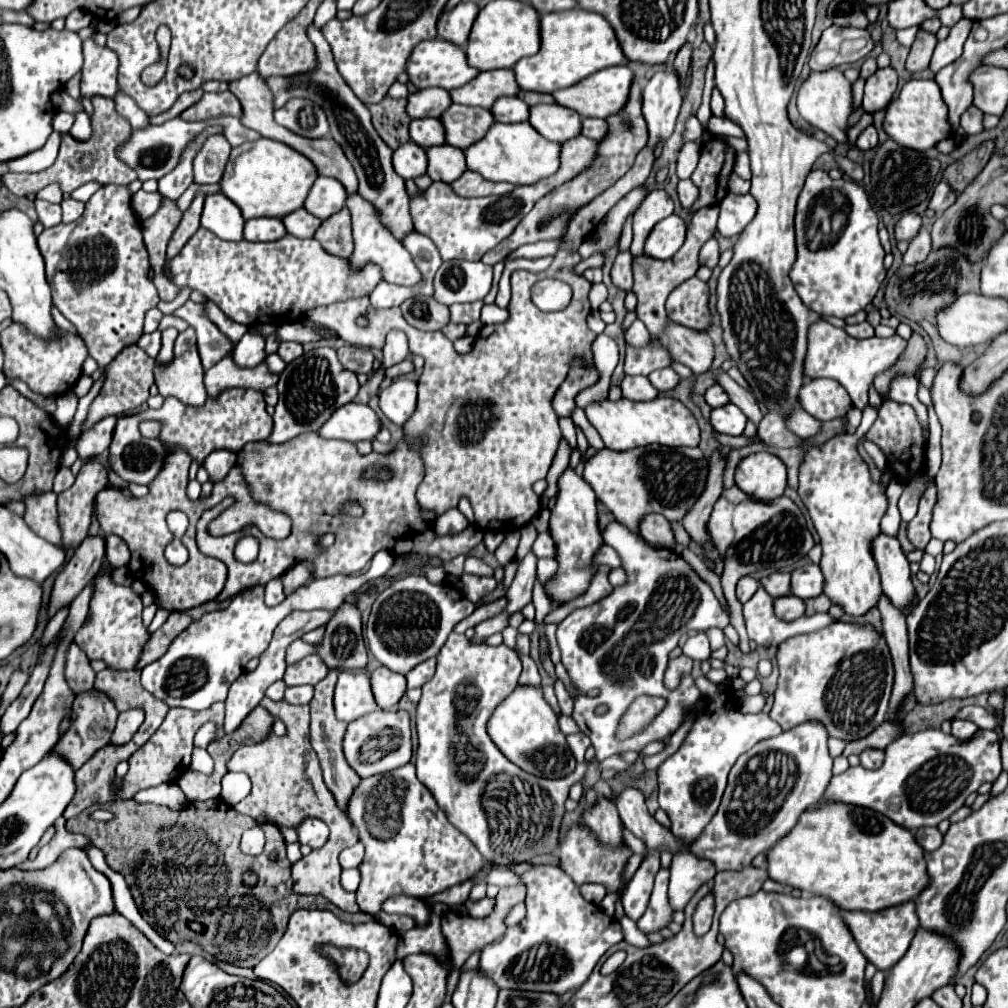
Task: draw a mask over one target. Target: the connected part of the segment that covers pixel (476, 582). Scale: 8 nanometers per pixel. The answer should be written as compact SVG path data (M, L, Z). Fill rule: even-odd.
M466 573L460 577L460 581L464 585L464 595L474 603L478 603L484 595L492 593L492 589L496 589L498 585L494 577L478 577L478 575L466 575Z

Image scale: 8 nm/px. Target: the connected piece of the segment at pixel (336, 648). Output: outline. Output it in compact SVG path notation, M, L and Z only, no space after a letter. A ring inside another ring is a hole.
M344 601L344 605L340 605L334 611L332 621L326 625L326 633L324 633L322 643L312 645L312 643L306 643L302 639L296 639L286 651L286 663L294 665L296 661L300 661L300 659L304 659L306 655L312 655L312 653L322 657L322 661L330 669L334 669L334 667L340 667L340 669L364 669L366 667L368 653L366 653L366 645L364 645L364 639L362 639L362 621L360 621L360 611L358 611L356 605Z

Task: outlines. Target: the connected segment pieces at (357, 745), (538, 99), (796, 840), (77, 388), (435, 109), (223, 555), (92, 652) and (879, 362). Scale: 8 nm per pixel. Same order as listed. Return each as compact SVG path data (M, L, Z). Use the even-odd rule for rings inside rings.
M376 709L348 725L344 737L344 755L350 767L360 777L372 777L378 773L388 773L398 769L412 759L412 739L410 739L410 715L408 711L384 711Z
M522 91L522 93L518 93L518 97L520 97L522 101L526 101L528 105L554 103L554 97L552 97L552 95L546 95L546 93L528 93L528 91Z
M826 803L806 811L796 827L768 851L768 875L794 889L828 897L844 911L882 911L896 907L904 901L914 901L924 891L924 885L928 885L924 849L916 845L912 831L892 823L886 815L872 809L842 803Z
M82 374L73 387L74 393L78 398L84 397L93 385L93 379L90 376Z
M440 87L420 89L412 95L408 95L408 115L418 117L440 117L444 109L452 105L450 93Z
M302 433L300 437L294 437L292 441L280 445L272 445L270 441L252 441L244 445L244 449L238 453L236 465L240 465L242 475L252 489L254 501L264 503L266 507L272 507L280 513L286 513L292 519L292 533L286 539L272 539L257 533L257 527L246 527L243 532L252 533L235 532L214 537L208 533L210 521L216 519L235 500L227 497L218 505L206 509L196 525L196 541L198 547L204 549L204 553L224 561L228 567L228 579L218 599L232 597L258 583L266 585L270 579L282 575L294 563L304 559L314 561L314 577L320 579L332 575L352 575L360 571L380 549L388 549L396 557L416 553L424 559L440 557L440 561L450 561L460 553L466 555L472 547L476 547L482 541L482 531L468 527L460 535L438 537L432 529L432 523L420 517L414 493L424 477L424 465L416 451L412 451L412 447L412 443L400 441L398 447L388 455L360 455L354 443L324 439L318 433ZM366 465L380 465L392 469L392 479L384 483L366 481ZM348 499L356 499L364 507L364 515L360 519L350 519L340 513L342 503ZM328 531L336 535L336 543L330 549L320 551L316 547L316 539ZM246 535L256 537L260 543L260 555L250 565L240 563L234 557L236 543Z
M110 575L98 577L96 591L90 601L90 615L90 623L86 623L74 637L74 641L88 655L88 659L100 659L106 663L108 669L114 671L136 669L144 653L144 647L150 641L150 631L142 623L142 601L132 591L132 587L114 585Z
M818 321L808 331L808 355L806 355L806 377L818 379L818 377L830 377L842 383L842 387L848 391L854 405L868 405L868 389L874 385L874 377L882 371L888 371L906 351L906 339L900 335L892 337L868 337L868 339L856 339L850 337L844 329L838 329L826 321Z

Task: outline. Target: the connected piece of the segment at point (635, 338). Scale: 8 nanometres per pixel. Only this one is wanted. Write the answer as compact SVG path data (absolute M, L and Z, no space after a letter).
M638 319L628 327L628 331L626 331L626 341L628 341L632 347L636 347L636 349L648 347L648 345L652 343L646 325L642 325Z

